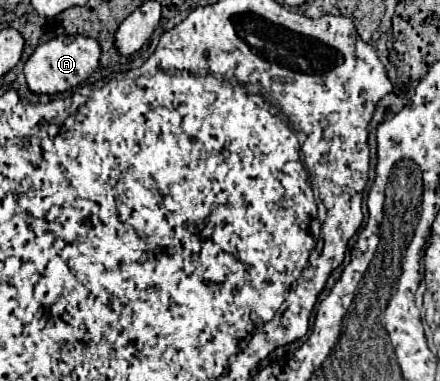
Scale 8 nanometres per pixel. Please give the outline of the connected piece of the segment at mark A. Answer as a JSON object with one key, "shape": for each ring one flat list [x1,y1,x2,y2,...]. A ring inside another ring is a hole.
{"shape":[[63,36,51,38,35,48,31,58,25,62,25,78,27,86,35,94,57,94,65,92,69,88,75,88,83,80,87,80,99,66,99,56,101,56,101,46,95,38,89,36,75,36,73,44,65,44]]}

